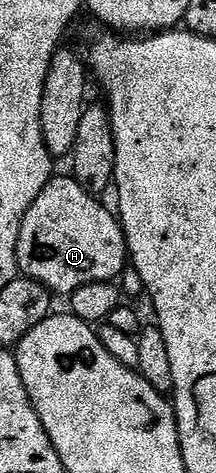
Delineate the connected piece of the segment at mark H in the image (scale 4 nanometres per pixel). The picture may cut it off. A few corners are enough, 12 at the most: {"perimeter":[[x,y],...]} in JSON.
{"perimeter":[[53,176],[18,232],[16,265],[53,295],[117,281],[119,217]]}

